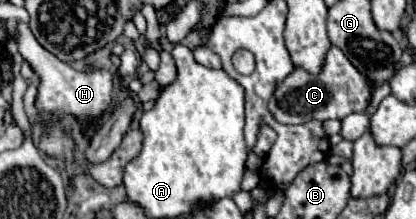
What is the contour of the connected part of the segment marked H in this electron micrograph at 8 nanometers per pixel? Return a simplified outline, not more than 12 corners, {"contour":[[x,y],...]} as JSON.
{"contour":[[18,26],[40,112],[98,118],[112,98],[108,70],[78,72]]}

